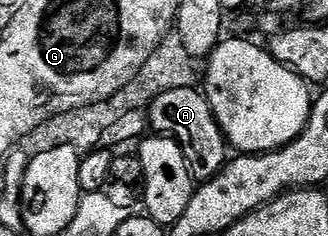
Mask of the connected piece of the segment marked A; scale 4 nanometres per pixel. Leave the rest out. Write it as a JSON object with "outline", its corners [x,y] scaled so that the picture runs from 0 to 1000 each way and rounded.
{"outline":[[[576,364],[500,390],[457,436],[451,487],[454,547],[473,572],[521,585],[558,636],[595,775],[613,780],[646,763],[701,682],[704,623],[677,568],[637,424],[613,377]]]}

